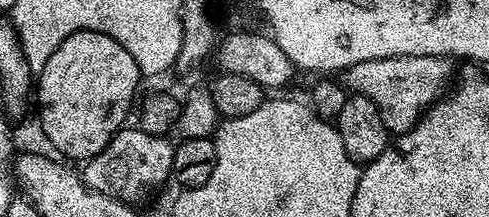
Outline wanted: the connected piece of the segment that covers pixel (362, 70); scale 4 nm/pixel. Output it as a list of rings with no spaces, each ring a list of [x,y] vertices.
[[[399,55],[367,59],[344,70],[343,84],[350,94],[371,99],[371,103],[379,107],[383,123],[389,128],[390,134],[400,135],[411,132],[425,116],[426,111],[446,96],[454,80],[453,65],[454,62],[450,58],[435,55]]]

